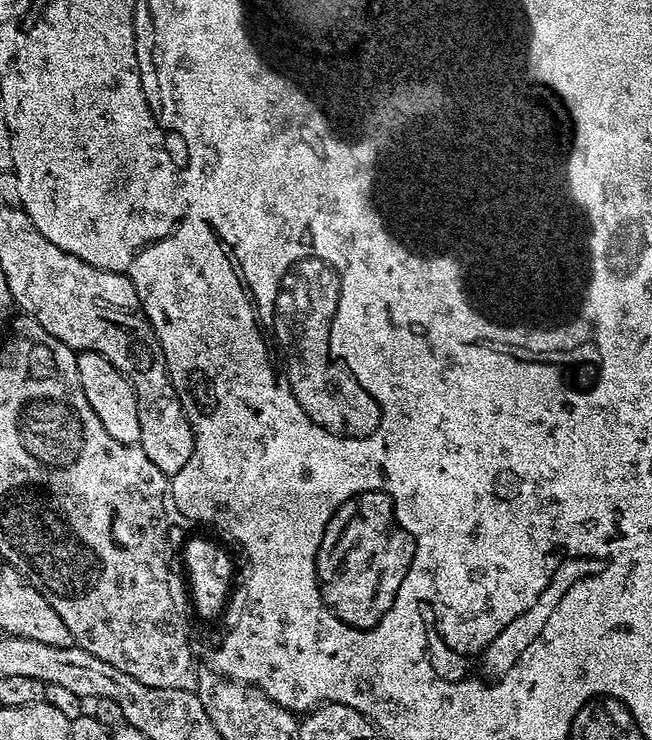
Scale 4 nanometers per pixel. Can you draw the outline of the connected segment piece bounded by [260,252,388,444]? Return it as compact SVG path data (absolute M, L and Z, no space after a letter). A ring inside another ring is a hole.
M304 252L304 256L296 256L296 260L280 272L280 280L276 280L276 288L272 288L272 308L268 308L268 324L260 328L260 344L264 344L264 352L268 352L272 384L280 384L280 388L292 396L292 404L300 408L300 416L304 416L312 428L320 428L324 436L332 436L332 440L360 444L360 440L372 440L376 432L384 432L384 416L388 416L388 412L384 412L384 404L380 404L380 396L356 376L352 356L340 356L340 352L336 352L332 332L336 332L340 300L344 300L344 272L340 272L328 256L320 256L320 252Z

